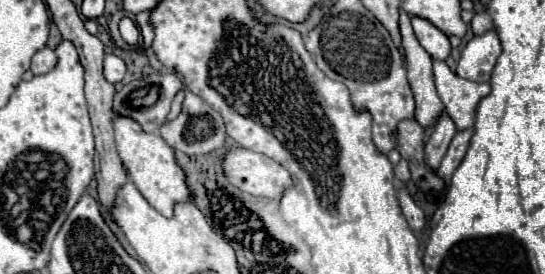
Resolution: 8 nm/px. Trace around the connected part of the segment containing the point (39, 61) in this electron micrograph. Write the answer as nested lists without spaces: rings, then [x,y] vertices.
[[[42,48],[40,52],[36,52],[34,54],[34,58],[32,58],[32,72],[38,76],[38,74],[46,74],[46,72],[50,72],[54,66],[56,66],[56,62],[58,62],[58,58],[56,58],[56,54],[54,54],[54,50],[50,50],[50,48]]]

